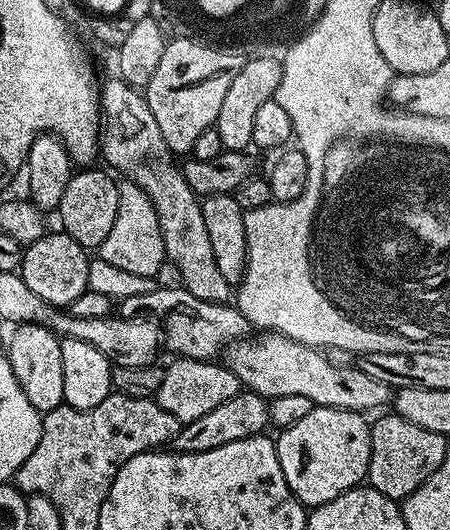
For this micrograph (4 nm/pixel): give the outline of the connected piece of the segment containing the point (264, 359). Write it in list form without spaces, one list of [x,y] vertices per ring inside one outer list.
[[[257,332],[233,342],[223,351],[223,365],[239,379],[244,389],[254,390],[267,400],[283,396],[307,396],[314,407],[370,412],[384,402],[386,405],[391,398],[391,387],[367,376],[367,372],[354,365],[335,368],[327,364],[320,349],[304,346],[276,332]]]

